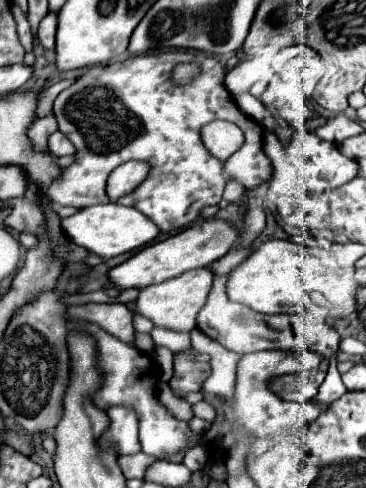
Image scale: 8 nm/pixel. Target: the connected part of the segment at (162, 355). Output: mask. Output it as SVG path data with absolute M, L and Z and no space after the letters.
M157 347L155 349L157 355L157 362L162 371L160 379L162 382L169 382L173 377L173 353L164 347Z

